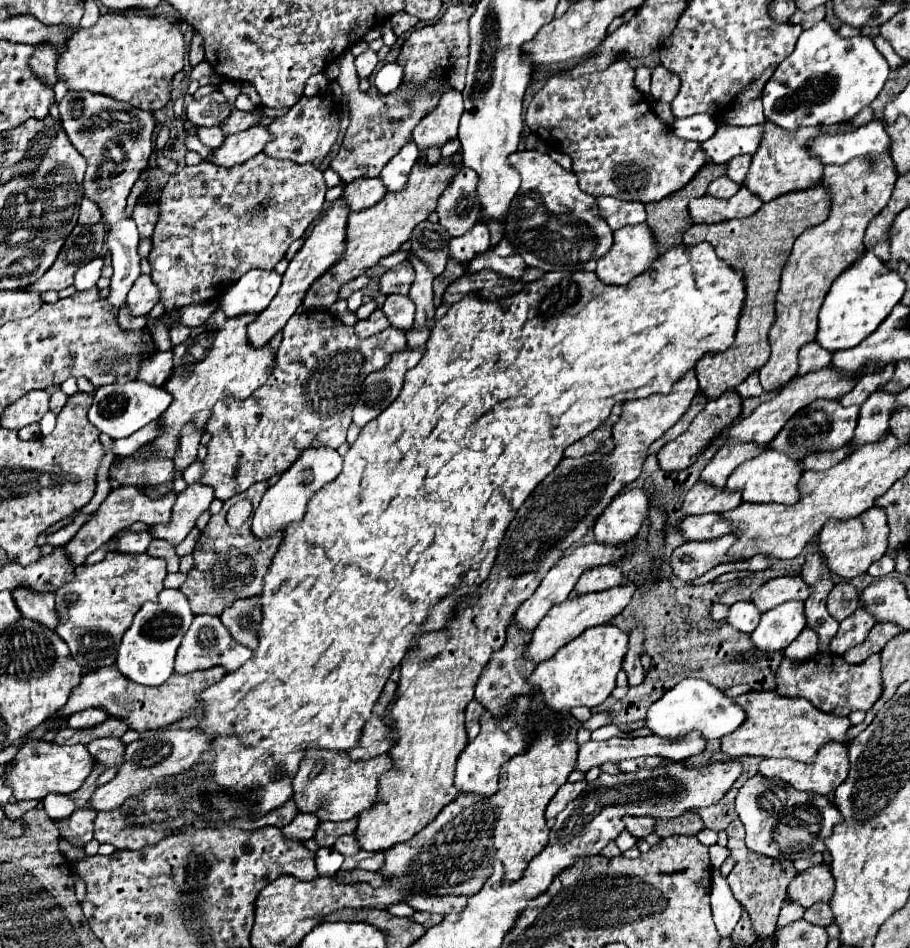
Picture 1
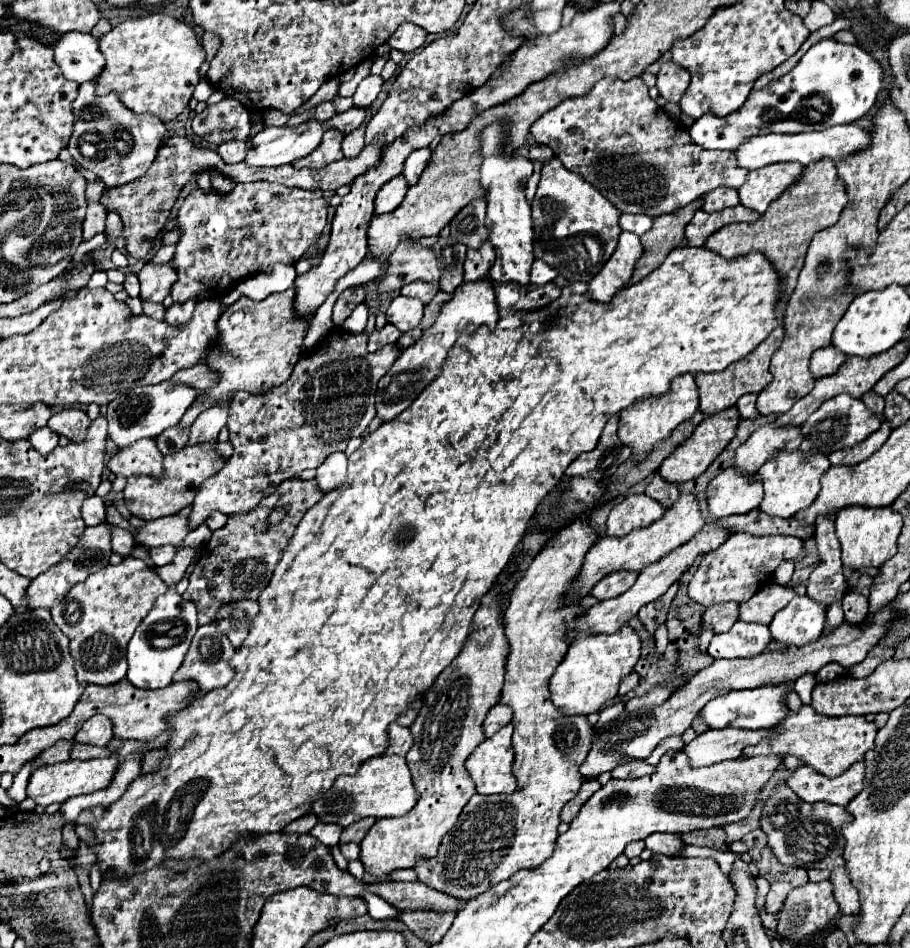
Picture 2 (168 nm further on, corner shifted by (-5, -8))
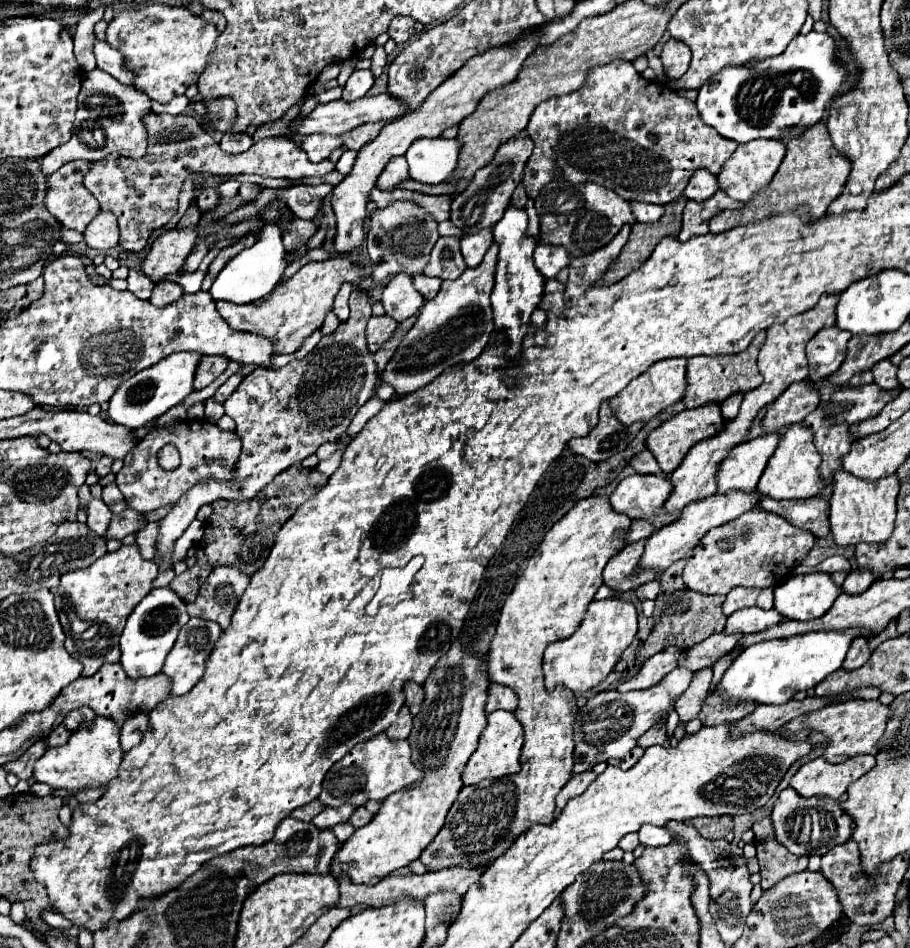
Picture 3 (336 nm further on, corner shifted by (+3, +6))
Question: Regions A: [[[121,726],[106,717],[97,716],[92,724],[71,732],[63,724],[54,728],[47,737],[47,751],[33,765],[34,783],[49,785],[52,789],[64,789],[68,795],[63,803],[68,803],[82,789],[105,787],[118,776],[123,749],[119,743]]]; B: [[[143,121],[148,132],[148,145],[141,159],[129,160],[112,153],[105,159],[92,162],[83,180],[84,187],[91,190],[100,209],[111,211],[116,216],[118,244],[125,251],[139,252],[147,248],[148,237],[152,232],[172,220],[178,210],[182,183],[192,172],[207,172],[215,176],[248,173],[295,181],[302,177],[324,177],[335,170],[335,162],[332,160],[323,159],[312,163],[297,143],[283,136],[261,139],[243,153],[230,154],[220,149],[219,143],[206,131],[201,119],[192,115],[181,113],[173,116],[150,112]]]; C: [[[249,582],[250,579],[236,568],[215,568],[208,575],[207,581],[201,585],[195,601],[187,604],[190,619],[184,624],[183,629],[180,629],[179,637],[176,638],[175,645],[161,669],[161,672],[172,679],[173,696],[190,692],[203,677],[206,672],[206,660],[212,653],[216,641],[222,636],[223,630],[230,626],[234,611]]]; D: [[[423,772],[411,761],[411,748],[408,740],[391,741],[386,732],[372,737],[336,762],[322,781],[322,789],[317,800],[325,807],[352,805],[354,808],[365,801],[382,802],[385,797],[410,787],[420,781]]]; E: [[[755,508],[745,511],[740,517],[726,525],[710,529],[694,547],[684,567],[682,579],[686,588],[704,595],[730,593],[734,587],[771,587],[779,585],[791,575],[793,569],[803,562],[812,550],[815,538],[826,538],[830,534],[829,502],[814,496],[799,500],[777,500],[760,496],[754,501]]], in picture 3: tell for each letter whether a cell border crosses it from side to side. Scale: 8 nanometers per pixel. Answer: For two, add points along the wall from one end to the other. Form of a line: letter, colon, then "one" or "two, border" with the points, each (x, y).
A: two, border (71, 732), (63, 744), (47, 748)
B: one
C: two, border (191, 616), (211, 619), (222, 630)
D: one
E: two, border (755, 508), (773, 512), (799, 528), (805, 528), (815, 537)

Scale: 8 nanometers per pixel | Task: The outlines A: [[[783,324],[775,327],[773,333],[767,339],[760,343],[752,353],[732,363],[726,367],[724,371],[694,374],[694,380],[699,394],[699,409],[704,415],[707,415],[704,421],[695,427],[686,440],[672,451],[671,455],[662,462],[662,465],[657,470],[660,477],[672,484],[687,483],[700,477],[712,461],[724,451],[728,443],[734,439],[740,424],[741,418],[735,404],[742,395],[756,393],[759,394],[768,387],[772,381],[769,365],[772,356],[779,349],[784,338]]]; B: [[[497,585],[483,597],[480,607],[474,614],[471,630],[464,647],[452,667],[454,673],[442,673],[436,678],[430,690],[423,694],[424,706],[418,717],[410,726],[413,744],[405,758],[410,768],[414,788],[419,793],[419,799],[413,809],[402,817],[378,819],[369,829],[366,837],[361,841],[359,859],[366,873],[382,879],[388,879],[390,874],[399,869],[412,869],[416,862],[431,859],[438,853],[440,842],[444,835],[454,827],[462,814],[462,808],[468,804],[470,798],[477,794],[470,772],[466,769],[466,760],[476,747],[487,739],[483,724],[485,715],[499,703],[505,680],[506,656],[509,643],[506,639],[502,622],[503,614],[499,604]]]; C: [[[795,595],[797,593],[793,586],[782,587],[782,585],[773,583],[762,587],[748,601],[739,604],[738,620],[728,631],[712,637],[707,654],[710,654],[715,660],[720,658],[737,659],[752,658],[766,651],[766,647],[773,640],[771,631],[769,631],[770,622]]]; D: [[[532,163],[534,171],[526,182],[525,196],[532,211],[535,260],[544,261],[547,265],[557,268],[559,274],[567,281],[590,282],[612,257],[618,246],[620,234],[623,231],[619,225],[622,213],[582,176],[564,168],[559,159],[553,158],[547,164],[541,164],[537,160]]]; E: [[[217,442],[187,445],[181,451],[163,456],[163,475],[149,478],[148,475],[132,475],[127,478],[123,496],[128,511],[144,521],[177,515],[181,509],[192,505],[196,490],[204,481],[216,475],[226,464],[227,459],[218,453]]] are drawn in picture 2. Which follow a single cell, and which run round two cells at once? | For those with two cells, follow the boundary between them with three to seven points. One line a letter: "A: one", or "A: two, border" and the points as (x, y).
A: two, border (734, 406), (728, 406), (707, 416)
B: one
C: two, border (738, 620), (760, 622), (768, 626)
D: two, border (543, 164), (540, 167), (540, 176), (531, 205)
E: one

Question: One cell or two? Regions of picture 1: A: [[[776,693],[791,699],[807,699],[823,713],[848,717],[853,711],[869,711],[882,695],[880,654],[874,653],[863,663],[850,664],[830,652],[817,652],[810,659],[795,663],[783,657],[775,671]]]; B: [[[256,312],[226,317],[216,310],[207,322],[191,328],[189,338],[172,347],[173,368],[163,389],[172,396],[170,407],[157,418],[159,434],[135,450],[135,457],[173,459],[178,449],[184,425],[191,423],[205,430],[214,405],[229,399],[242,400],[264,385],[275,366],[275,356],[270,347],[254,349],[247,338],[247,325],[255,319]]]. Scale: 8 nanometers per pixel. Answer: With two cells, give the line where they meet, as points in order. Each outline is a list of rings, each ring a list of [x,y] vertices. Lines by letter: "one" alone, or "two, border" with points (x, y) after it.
A: one
B: one

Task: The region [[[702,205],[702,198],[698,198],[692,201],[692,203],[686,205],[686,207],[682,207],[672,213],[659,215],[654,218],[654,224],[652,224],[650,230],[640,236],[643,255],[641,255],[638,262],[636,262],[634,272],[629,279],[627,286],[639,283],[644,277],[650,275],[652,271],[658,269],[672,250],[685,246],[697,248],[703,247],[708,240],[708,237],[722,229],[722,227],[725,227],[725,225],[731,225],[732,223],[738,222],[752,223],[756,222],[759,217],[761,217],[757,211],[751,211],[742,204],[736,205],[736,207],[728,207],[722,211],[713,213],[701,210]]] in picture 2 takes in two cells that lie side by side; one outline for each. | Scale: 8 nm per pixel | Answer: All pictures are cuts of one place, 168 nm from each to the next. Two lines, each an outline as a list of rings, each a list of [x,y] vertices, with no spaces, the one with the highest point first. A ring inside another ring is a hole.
[[[698,198],[686,207],[654,218],[650,230],[640,236],[643,255],[636,262],[627,286],[639,283],[658,269],[672,250],[687,246],[686,227],[696,211],[701,210],[702,205],[702,198]]]
[[[742,204],[713,213],[703,210],[696,211],[685,230],[687,246],[703,247],[708,237],[725,227],[725,225],[738,222],[752,223],[756,222],[759,217],[761,215],[757,211],[751,211]]]

